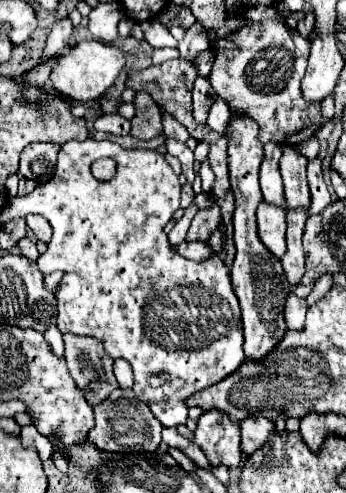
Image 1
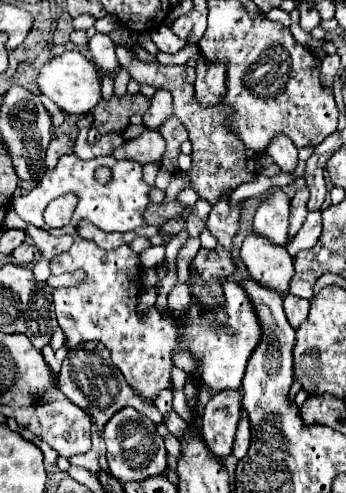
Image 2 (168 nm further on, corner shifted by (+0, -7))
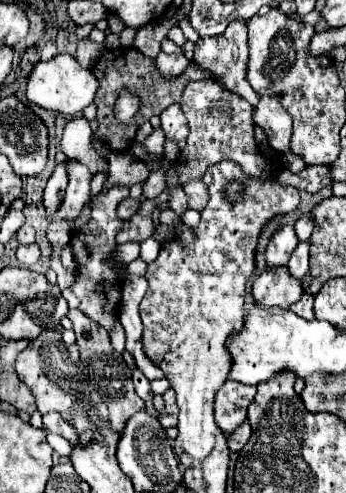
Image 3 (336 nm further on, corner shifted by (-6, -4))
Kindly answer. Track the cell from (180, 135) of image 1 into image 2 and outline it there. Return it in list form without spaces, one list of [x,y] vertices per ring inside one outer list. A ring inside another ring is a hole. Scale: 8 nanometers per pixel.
[[[156,90],[148,112],[142,116],[142,122],[150,128],[150,130],[158,130],[168,118],[172,118],[172,96],[170,92],[160,92]]]

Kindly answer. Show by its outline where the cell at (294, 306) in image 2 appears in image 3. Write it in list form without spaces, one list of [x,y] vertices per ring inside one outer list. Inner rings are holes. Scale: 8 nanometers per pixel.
[[[304,293],[304,295],[302,295],[302,299],[298,301],[298,305],[294,305],[294,309],[290,309],[290,311],[292,311],[292,313],[296,313],[298,317],[302,317],[302,319],[314,319],[312,303],[314,303],[314,295]]]

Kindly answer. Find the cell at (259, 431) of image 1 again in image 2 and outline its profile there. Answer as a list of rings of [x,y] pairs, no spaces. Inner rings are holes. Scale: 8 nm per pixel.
[[[242,418],[238,422],[238,432],[236,432],[236,440],[234,440],[232,454],[240,460],[240,458],[246,456],[248,446],[250,446],[250,420],[248,418]]]

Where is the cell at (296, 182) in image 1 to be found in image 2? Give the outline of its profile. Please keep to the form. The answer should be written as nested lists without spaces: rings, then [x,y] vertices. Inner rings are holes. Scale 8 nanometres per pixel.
[[[278,136],[276,140],[272,140],[272,148],[268,148],[268,154],[280,166],[282,174],[294,174],[298,164],[298,150],[290,140],[286,140],[286,136]]]

